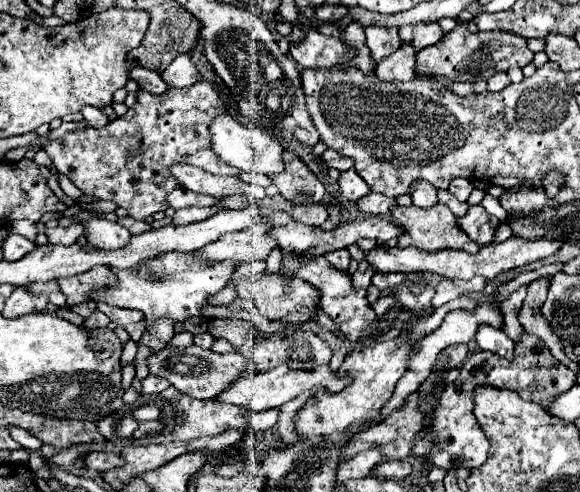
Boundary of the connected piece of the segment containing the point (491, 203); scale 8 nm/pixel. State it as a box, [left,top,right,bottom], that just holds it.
[481,194,509,222]

